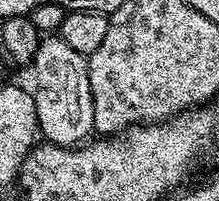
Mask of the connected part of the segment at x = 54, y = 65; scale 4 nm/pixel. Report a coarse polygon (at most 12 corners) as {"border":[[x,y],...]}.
{"border":[[48,36],[30,63],[36,124],[54,146],[93,133],[88,59]]}

